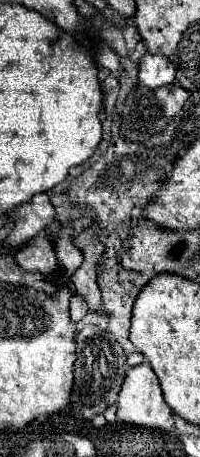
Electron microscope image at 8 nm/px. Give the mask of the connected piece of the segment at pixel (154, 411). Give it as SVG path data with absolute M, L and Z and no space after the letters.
M148 361L128 369L126 379L122 383L122 389L120 389L120 395L118 395L118 417L124 423L142 425L142 427L150 427L150 429L162 429L162 431L174 431L174 413L166 405L158 377L152 371Z

